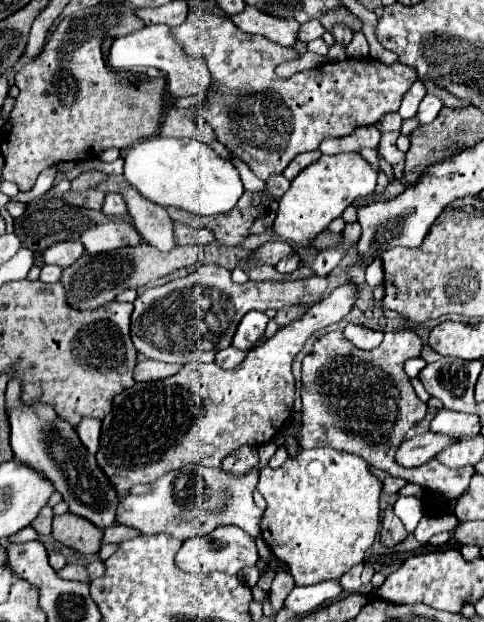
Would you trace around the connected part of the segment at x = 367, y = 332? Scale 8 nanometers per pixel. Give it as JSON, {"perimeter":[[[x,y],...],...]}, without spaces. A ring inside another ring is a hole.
{"perimeter":[[[348,324],[344,328],[344,336],[358,348],[362,350],[374,350],[380,342],[382,342],[382,336],[384,332],[380,330],[370,330],[370,328],[364,328],[364,326],[356,326],[356,324]]]}

